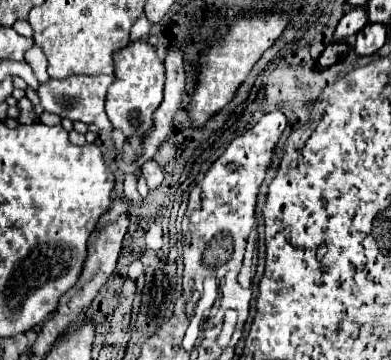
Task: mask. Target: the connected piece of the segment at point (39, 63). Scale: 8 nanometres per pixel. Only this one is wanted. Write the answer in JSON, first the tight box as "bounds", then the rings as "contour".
{"bounds":[25,45,49,83],"contour":[[[33,45],[33,47],[27,51],[25,61],[31,65],[31,69],[33,69],[37,81],[39,81],[39,83],[47,83],[47,77],[49,77],[49,75],[47,75],[47,57],[43,55],[43,51],[41,51],[37,45]]]}

